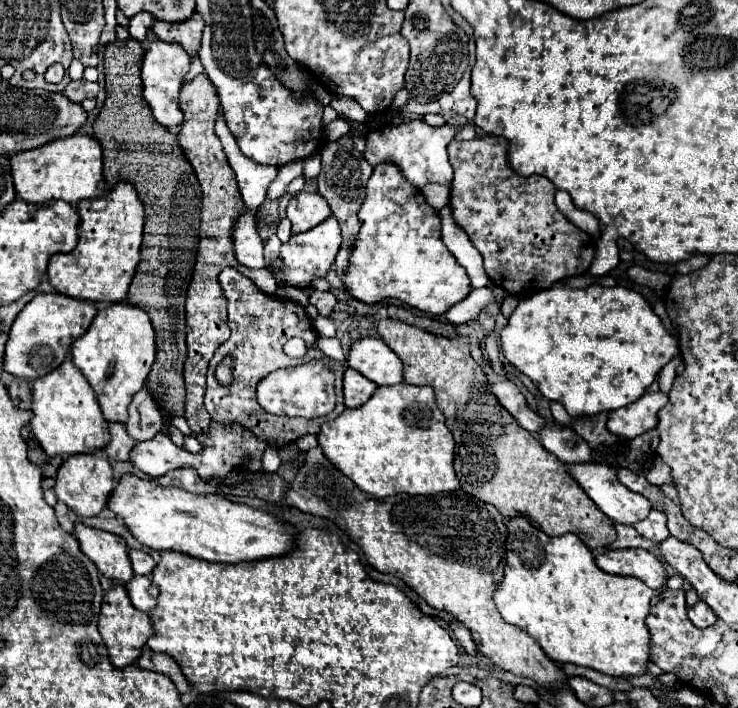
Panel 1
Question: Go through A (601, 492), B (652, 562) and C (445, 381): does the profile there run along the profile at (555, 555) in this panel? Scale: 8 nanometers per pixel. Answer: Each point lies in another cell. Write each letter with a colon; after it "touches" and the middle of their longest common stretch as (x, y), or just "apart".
A: apart
B: touches (621, 575)
C: touches (552, 535)

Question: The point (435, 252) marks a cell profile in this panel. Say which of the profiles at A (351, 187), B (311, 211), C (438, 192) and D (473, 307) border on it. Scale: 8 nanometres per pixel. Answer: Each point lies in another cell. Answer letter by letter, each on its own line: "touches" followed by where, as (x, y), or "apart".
A: touches (358, 222)
B: apart
C: touches (427, 202)
D: touches (458, 301)

